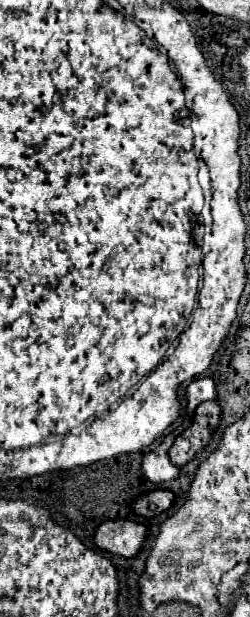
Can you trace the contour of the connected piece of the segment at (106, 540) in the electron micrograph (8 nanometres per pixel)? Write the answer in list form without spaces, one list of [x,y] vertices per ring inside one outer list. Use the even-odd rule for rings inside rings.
[[[105,520],[97,526],[93,542],[101,550],[131,558],[141,550],[145,536],[147,528],[143,524],[133,520]]]

